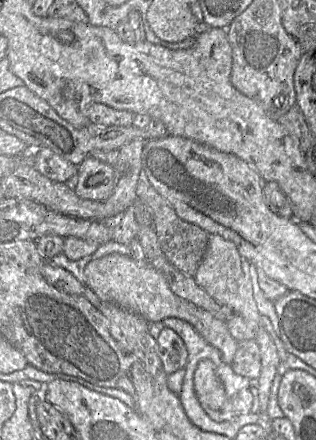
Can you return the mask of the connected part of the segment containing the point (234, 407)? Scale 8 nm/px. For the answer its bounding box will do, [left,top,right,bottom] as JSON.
[194,359,254,421]

